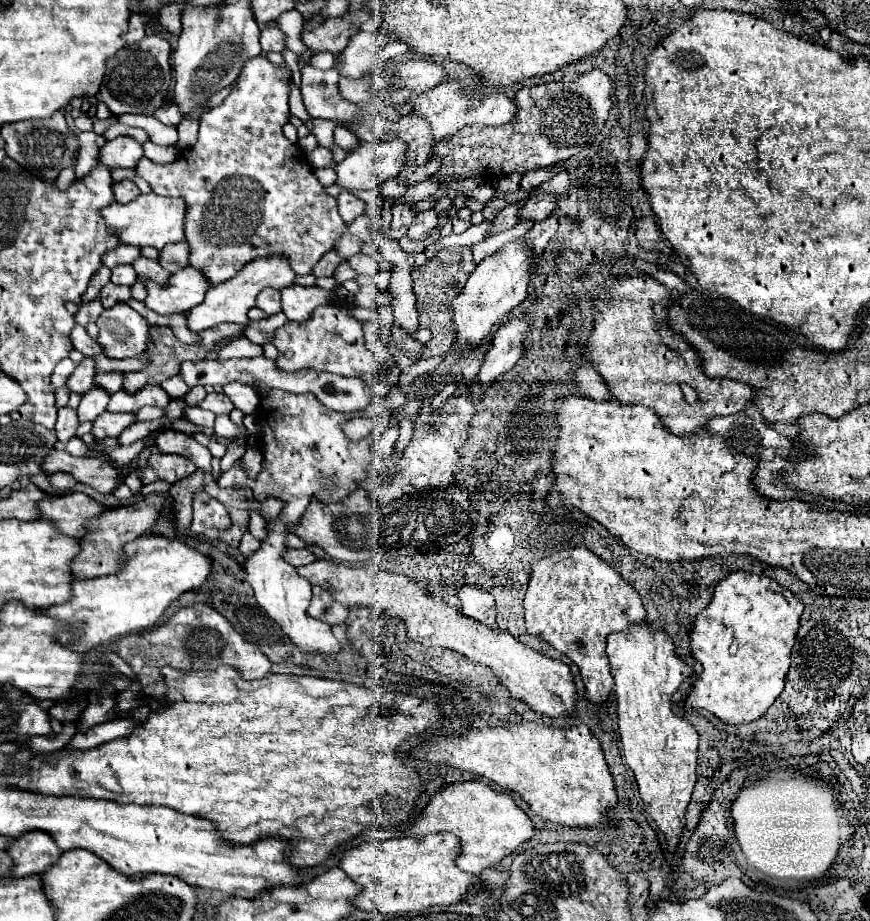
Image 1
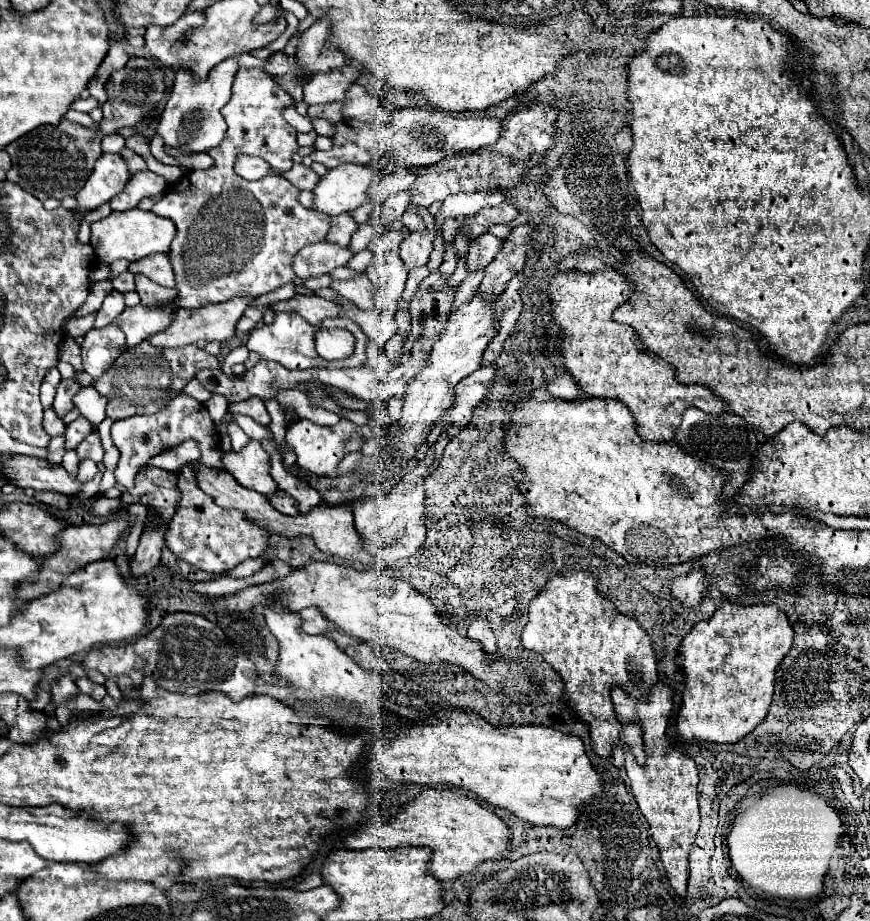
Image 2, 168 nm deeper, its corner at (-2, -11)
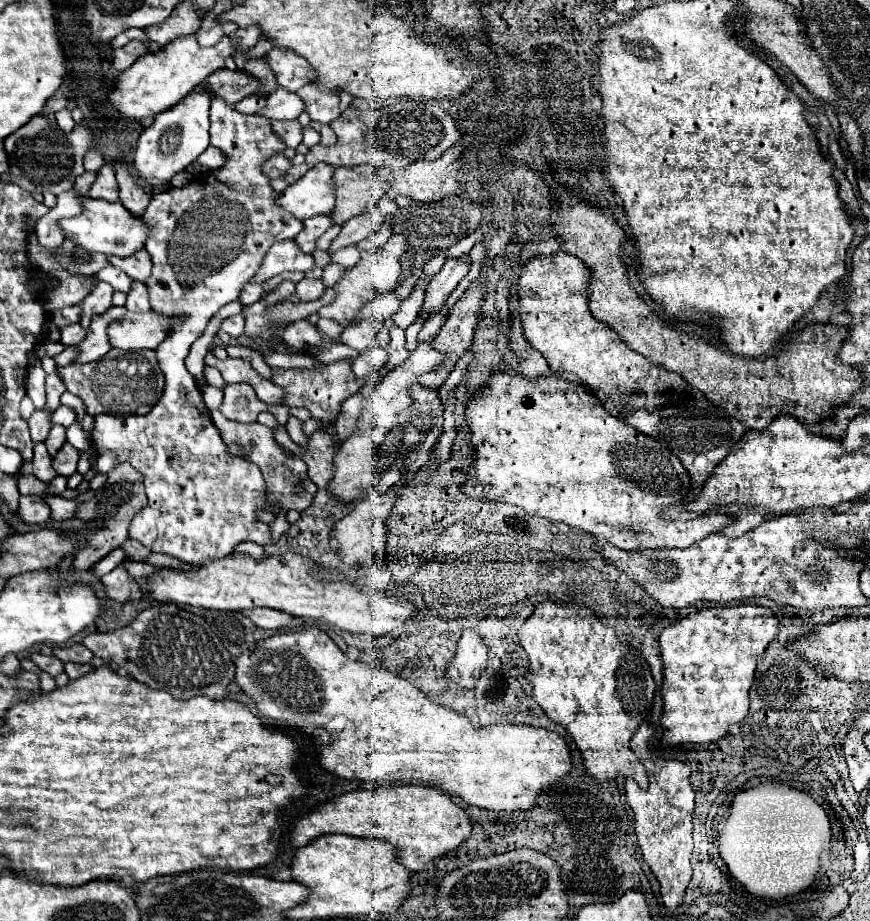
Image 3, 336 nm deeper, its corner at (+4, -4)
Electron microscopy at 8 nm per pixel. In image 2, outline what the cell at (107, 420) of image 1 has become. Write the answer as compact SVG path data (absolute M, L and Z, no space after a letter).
M97 431L89 433L89 435L79 443L77 455L79 455L79 461L83 461L83 459L93 459L95 463L103 461L103 447L101 447L99 433L97 433Z

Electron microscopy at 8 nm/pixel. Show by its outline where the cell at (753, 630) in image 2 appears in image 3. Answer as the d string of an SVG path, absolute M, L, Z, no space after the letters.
M739 604L691 612L661 632L661 696L665 700L661 726L665 744L717 742L729 734L733 722L747 716L755 664L771 640L775 640L775 630L775 614L769 608Z

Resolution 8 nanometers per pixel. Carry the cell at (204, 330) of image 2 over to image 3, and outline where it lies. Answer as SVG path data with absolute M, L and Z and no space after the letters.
M127 312L121 320L109 326L109 342L113 348L137 350L137 348L157 348L169 332L169 320L157 316L157 312L135 314Z

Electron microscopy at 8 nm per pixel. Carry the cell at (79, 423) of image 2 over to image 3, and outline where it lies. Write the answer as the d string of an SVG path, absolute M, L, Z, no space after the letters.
M53 426L53 428L51 428L51 432L49 432L47 440L45 440L47 450L49 450L49 454L51 454L51 456L55 456L55 454L57 454L57 450L67 442L65 432L67 432L67 428L65 428L65 426Z

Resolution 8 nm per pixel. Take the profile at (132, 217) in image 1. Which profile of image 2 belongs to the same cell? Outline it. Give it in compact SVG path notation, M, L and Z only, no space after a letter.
M139 207L121 213L111 213L109 217L103 217L101 221L95 221L91 225L91 247L101 263L113 263L117 259L135 261L151 253L167 253L173 237L175 225L169 219L163 219L153 211L141 211Z

